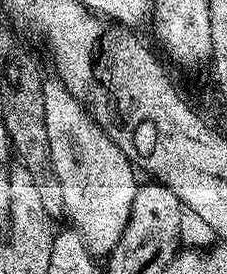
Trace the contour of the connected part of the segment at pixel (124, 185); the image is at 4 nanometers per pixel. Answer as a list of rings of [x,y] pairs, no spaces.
[[[58,76],[44,77],[45,119],[53,168],[64,193],[66,217],[71,217],[85,244],[96,256],[110,254],[129,216],[137,189],[132,159],[111,139],[91,111]]]

